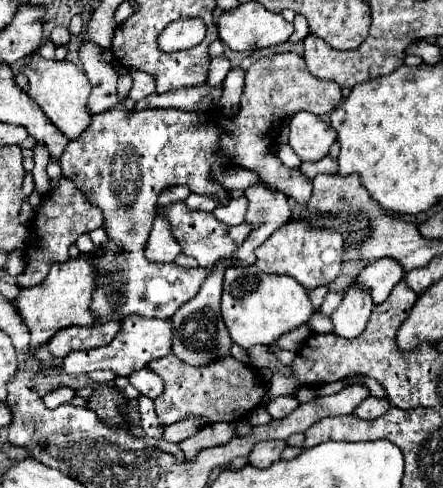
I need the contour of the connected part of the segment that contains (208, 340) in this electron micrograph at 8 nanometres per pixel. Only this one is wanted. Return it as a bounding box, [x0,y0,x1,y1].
[172,265,230,365]

